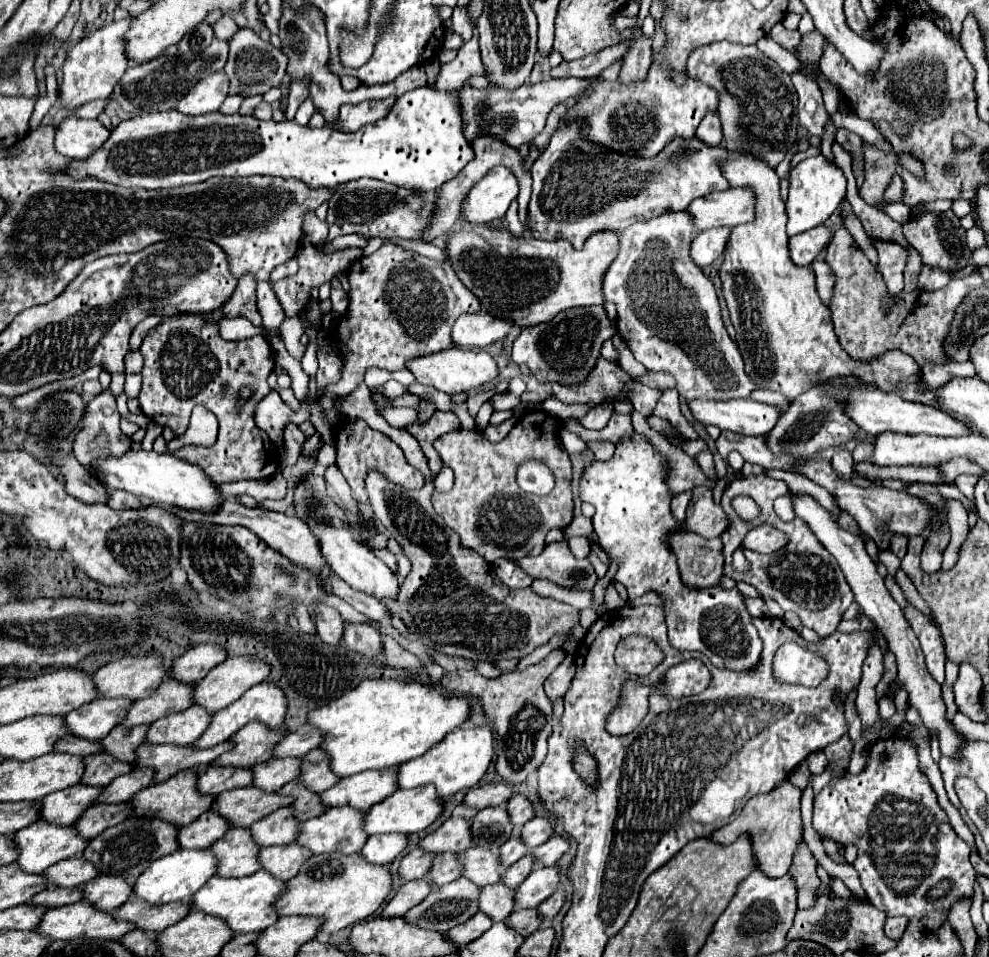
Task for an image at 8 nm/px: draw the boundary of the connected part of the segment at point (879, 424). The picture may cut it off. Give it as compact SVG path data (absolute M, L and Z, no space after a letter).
M849 391L847 397L847 413L851 415L851 419L855 419L855 423L867 433L867 435L879 435L885 431L893 431L893 433L905 433L905 435L917 435L917 433L925 433L925 435L937 435L937 437L961 437L961 435L969 435L971 429L951 417L949 413L935 409L931 405L923 405L923 403L911 403L901 399L895 393L883 393L883 391Z

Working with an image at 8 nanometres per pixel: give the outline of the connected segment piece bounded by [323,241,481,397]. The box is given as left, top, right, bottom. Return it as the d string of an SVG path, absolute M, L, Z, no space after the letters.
M385 241L381 249L377 249L369 257L357 259L347 269L349 279L349 307L347 311L337 319L337 329L333 331L335 341L339 341L345 347L345 363L341 371L341 379L335 385L327 385L323 391L333 393L337 397L347 397L353 389L357 389L359 383L363 383L365 371L369 367L379 367L387 371L399 371L405 369L407 361L425 357L443 349L455 347L451 339L451 327L455 319L465 311L481 311L479 297L471 293L457 277L453 267L449 263L439 263L427 257L421 257L413 251L405 251L393 241Z

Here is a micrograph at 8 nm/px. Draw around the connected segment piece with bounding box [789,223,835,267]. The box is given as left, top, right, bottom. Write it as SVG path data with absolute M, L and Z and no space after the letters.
M817 225L807 233L799 233L795 237L789 239L789 251L791 251L791 259L797 265L809 265L813 263L813 259L831 243L833 239L833 229L829 225Z

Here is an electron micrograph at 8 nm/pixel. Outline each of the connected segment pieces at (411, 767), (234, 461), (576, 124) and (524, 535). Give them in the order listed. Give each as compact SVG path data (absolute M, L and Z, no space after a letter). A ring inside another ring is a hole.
M471 727L451 731L443 743L439 741L431 751L423 753L419 759L411 759L411 763L403 763L397 769L397 787L399 789L415 789L423 785L433 785L439 797L449 797L461 789L471 789L487 771L493 759L493 733L489 727Z
M179 315L179 317L165 317L157 327L153 327L147 337L141 343L141 355L145 359L143 365L143 387L139 393L141 411L155 423L169 427L175 437L181 437L187 431L189 417L195 405L205 405L211 413L215 413L219 421L219 431L215 445L211 447L197 447L189 445L183 449L177 449L173 455L179 459L187 459L191 463L199 463L211 479L217 483L233 483L241 479L265 479L277 471L277 455L273 449L271 439L267 441L267 435L255 425L253 411L261 395L267 395L271 387L267 385L267 375L275 367L275 359L271 355L271 347L267 339L263 337L251 337L251 339L239 339L239 341L225 341L219 335L219 319L205 319L203 315ZM223 383L227 385L227 391L223 393ZM251 387L253 395L245 401L243 407L235 407L235 399L239 399L239 389Z
M573 119L571 123L565 123L555 131L551 137L549 145L541 151L537 161L531 167L533 175L533 195L529 201L529 233L535 239L545 239L545 241L557 241L557 239L567 239L575 249L583 247L587 235L613 229L613 231L623 231L625 227L637 223L637 221L647 221L651 217L663 215L667 211L685 211L691 201L713 193L713 191L723 191L729 187L729 181L723 177L721 161L727 159L727 149L717 145L711 147L703 143L697 137L691 139L671 139L657 157L653 159L641 159L641 157L627 157L619 155L617 151L599 147L593 141L585 141L585 127L587 121L583 119Z
M529 411L499 443L489 443L479 431L463 429L445 433L433 443L443 463L455 473L455 485L449 493L433 493L433 507L461 537L465 547L491 559L489 563L501 557L521 559L525 555L539 555L545 547L545 533L571 523L573 465L569 453L557 443L557 433L557 417L545 411ZM527 459L543 461L555 475L555 487L549 495L531 495L517 485L519 463L525 463ZM481 517L485 517L485 521L481 521Z

